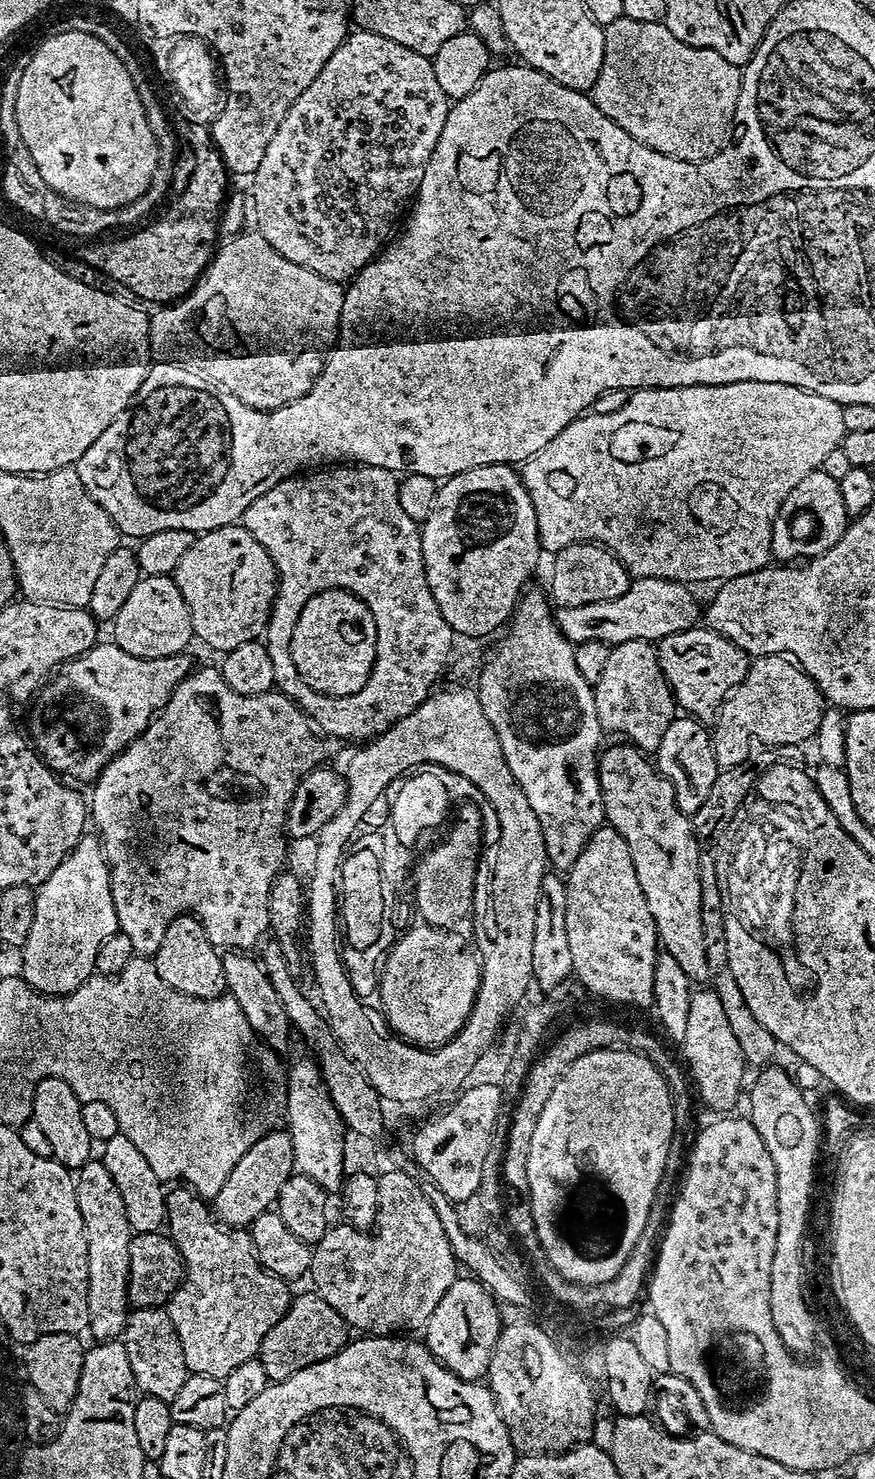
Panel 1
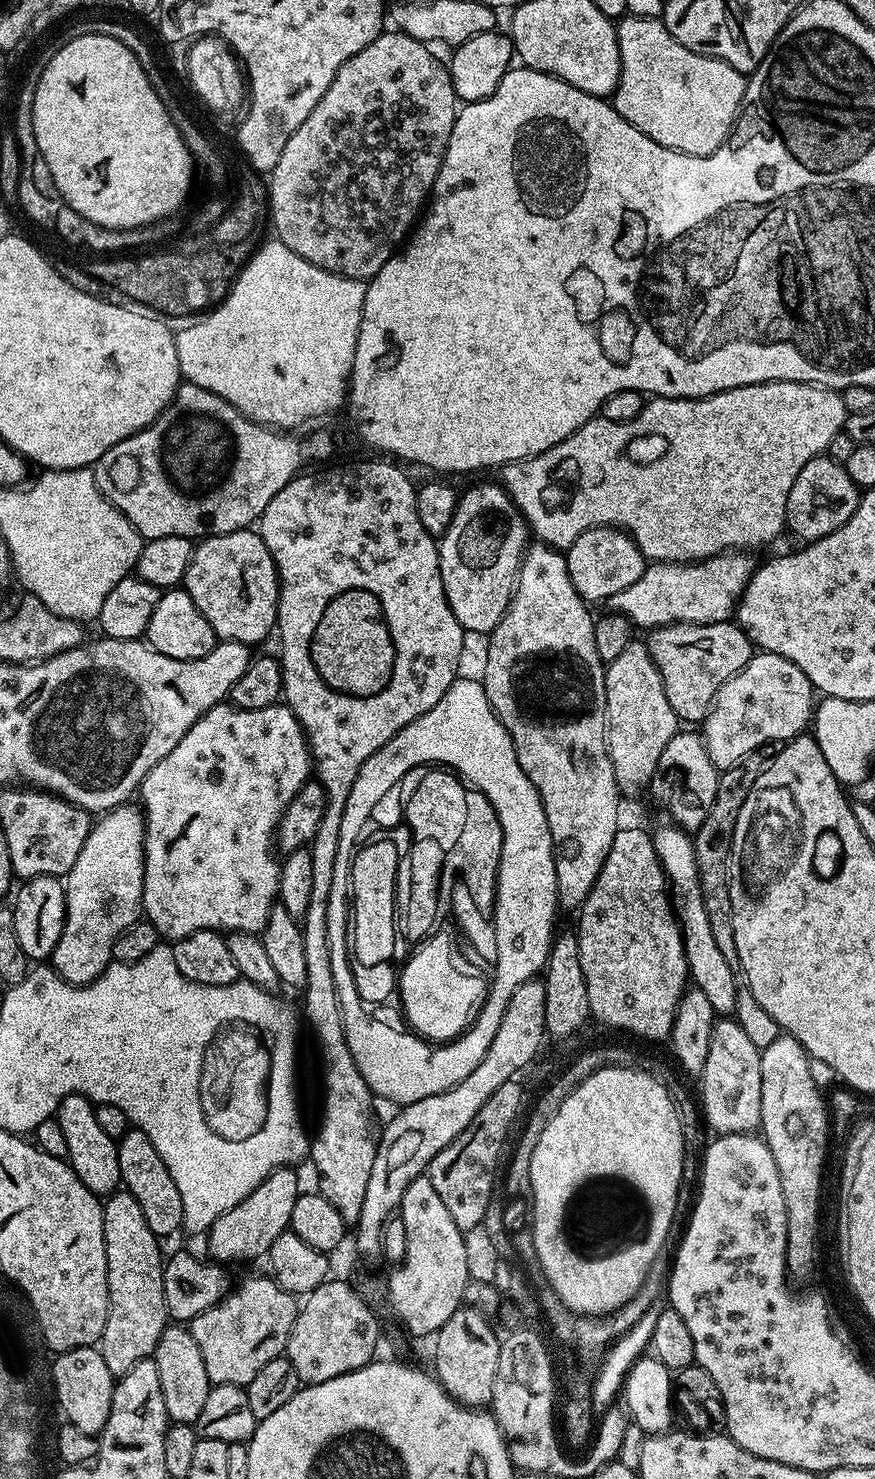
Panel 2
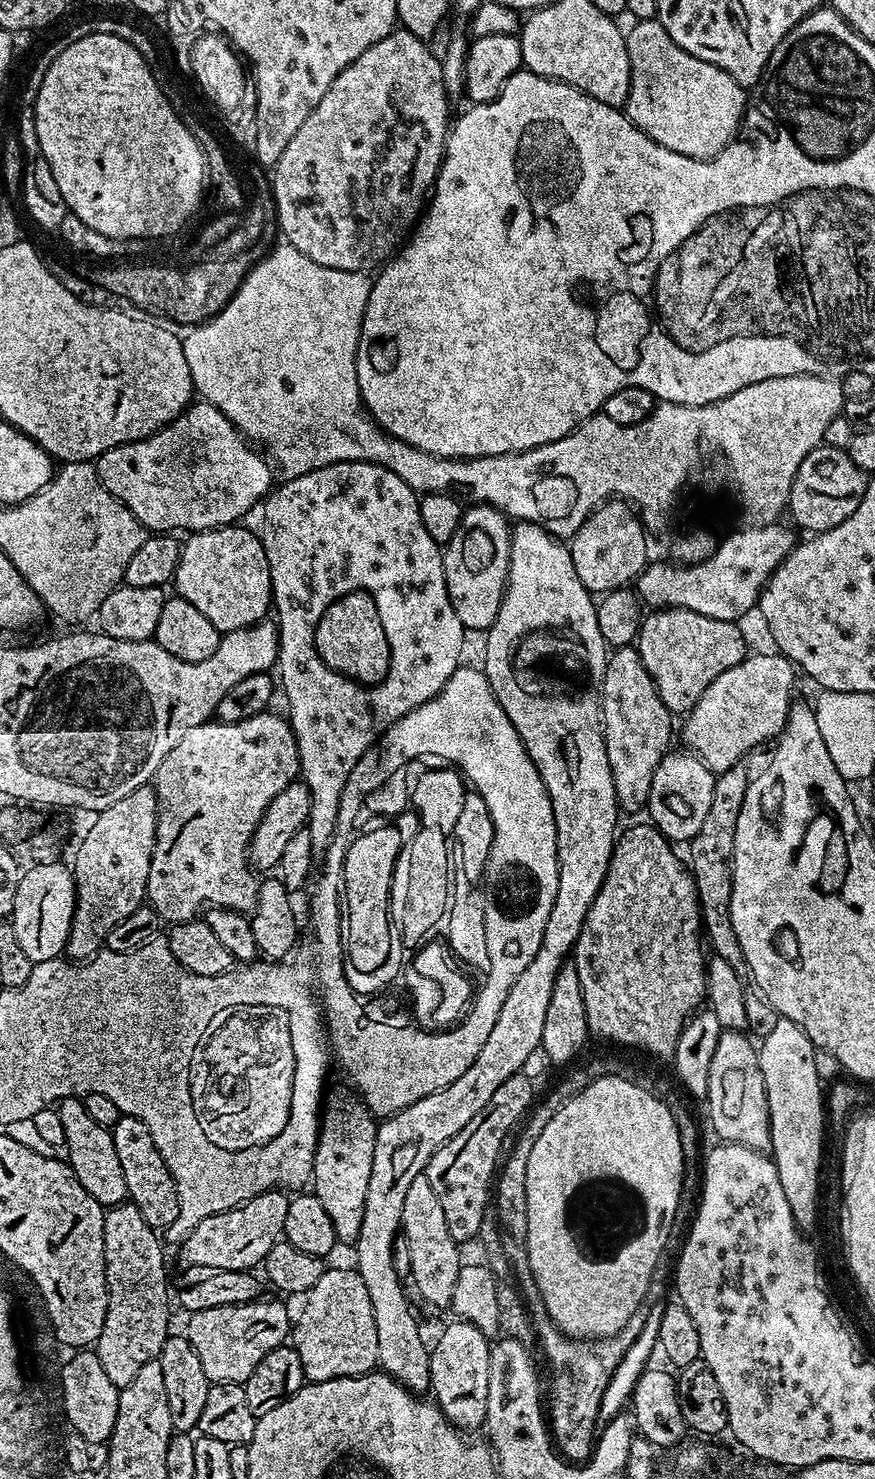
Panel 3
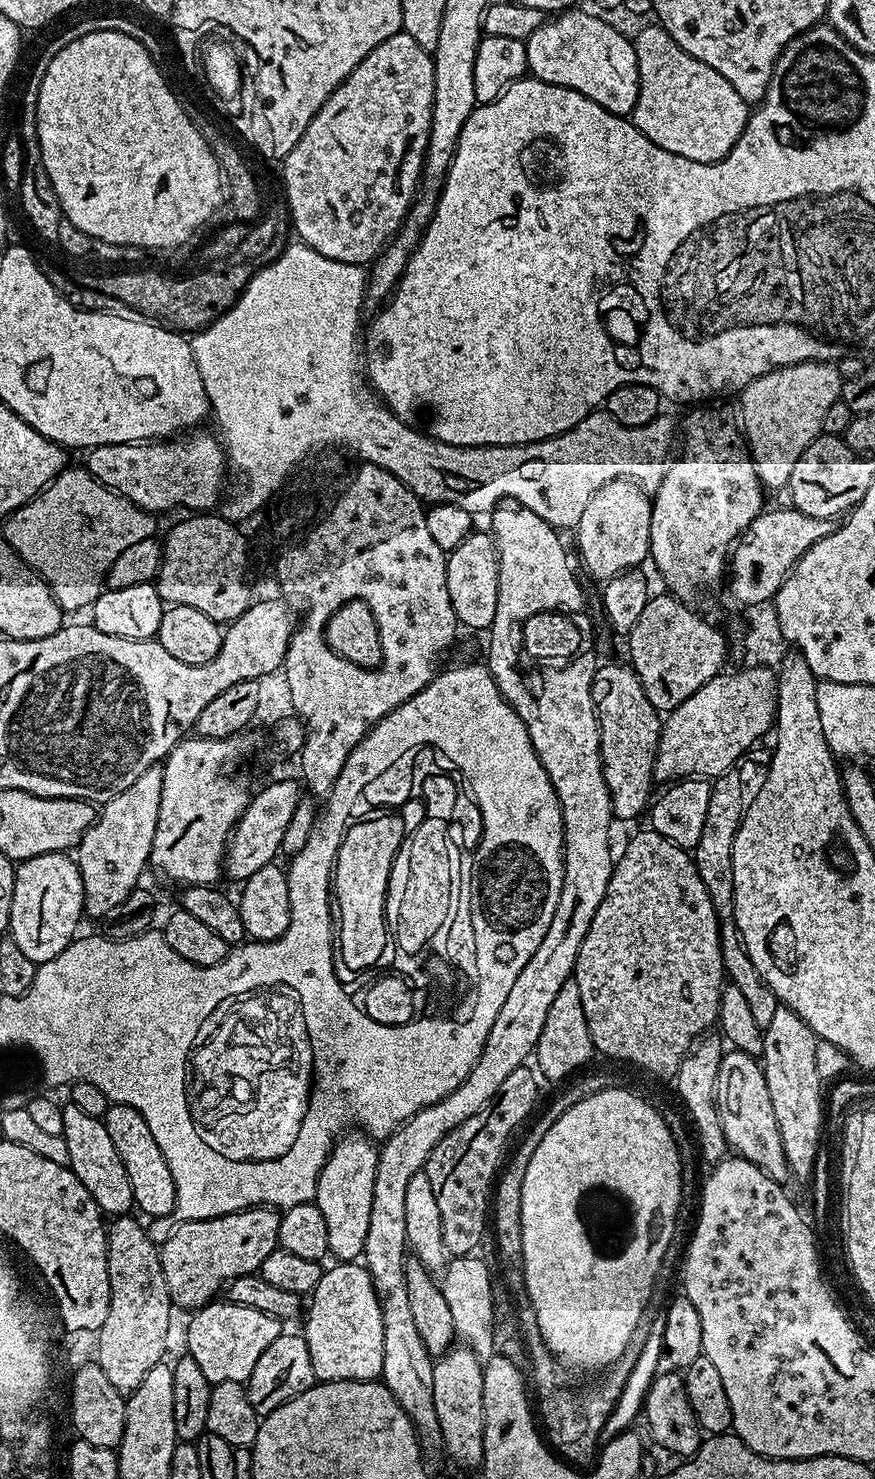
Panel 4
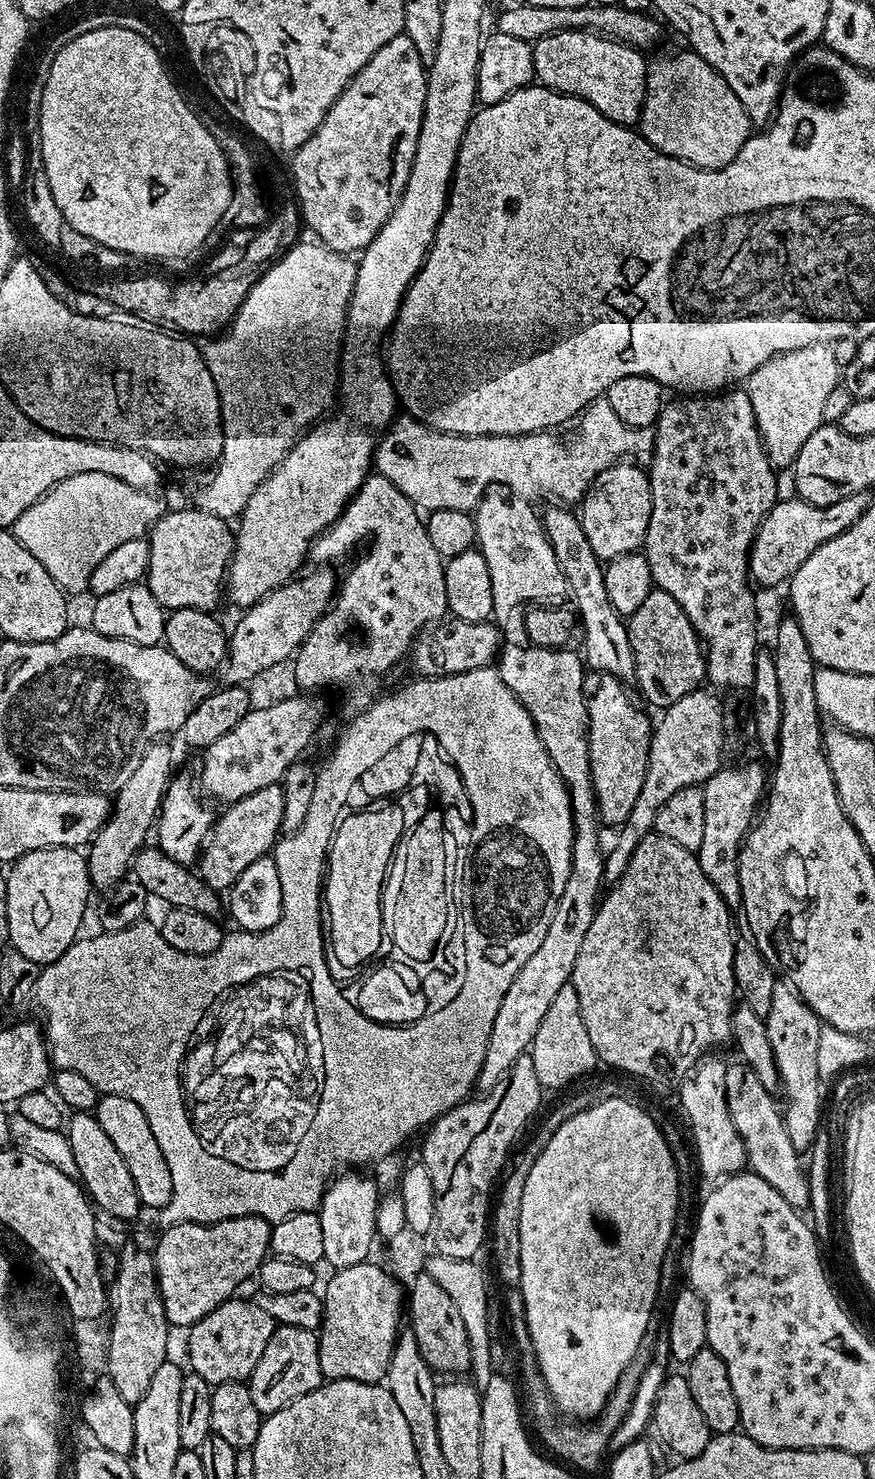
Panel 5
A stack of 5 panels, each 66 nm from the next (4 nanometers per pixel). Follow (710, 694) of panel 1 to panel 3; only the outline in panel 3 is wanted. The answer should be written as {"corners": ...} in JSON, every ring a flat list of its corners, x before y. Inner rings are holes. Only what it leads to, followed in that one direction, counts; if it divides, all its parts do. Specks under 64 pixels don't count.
{"corners":[[658,608,641,619,640,632,634,641,646,674,654,682,658,698,673,714,687,713,708,686,746,657,739,626,731,620,706,618,685,608]]}

